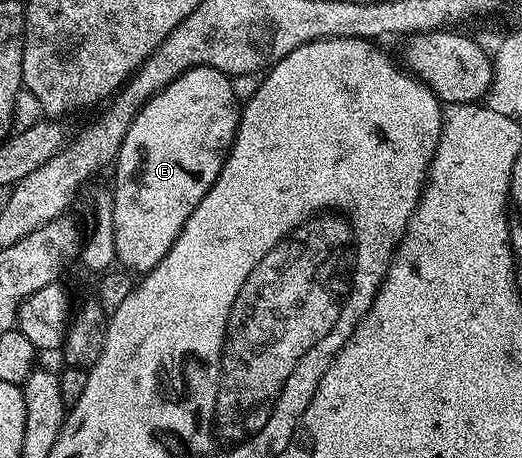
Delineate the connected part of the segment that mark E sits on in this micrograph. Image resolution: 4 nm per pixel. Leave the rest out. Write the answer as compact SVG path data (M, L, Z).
M189 68L183 76L178 76L168 87L157 92L134 115L112 168L114 241L119 265L131 268L137 274L153 270L176 242L192 210L200 206L204 194L208 194L216 182L222 164L230 154L230 147L234 145L234 135L238 132L240 101L232 94L230 81L231 77L225 72L217 72L214 68Z

